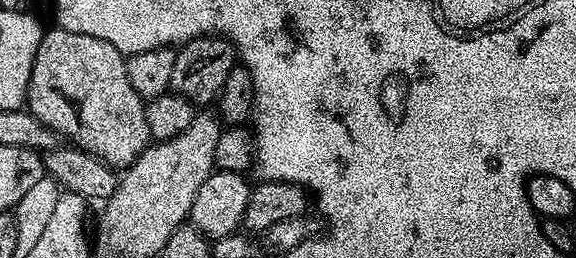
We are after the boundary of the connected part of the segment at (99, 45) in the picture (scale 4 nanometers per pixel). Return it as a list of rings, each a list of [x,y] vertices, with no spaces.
[[[61,28],[47,29],[43,33],[40,40],[40,48],[36,48],[36,60],[32,64],[32,76],[28,84],[28,92],[26,93],[26,101],[31,114],[36,116],[36,120],[40,120],[40,124],[44,124],[48,128],[57,130],[59,135],[67,143],[73,144],[79,150],[87,150],[92,156],[96,156],[101,162],[106,162],[115,168],[125,168],[134,163],[137,158],[146,151],[146,147],[151,145],[152,139],[148,132],[148,120],[146,119],[146,102],[136,92],[136,88],[132,88],[132,80],[128,80],[128,72],[126,71],[126,58],[116,48],[112,48],[112,44],[108,44],[108,40],[96,40],[96,36],[84,36],[80,32],[68,32]]]

